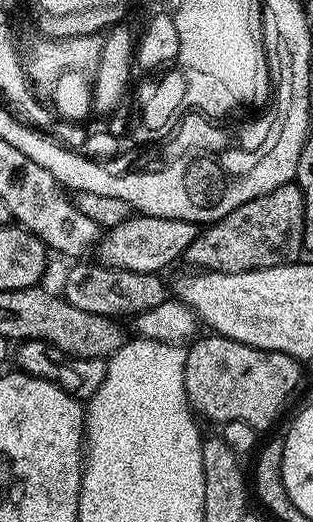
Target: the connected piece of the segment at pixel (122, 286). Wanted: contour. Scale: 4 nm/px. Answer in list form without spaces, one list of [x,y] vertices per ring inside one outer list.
[[[76,263],[72,270],[64,277],[64,290],[62,296],[64,300],[69,301],[78,311],[93,313],[99,317],[109,317],[119,319],[125,317],[131,319],[138,316],[142,311],[150,311],[158,307],[158,303],[169,300],[168,285],[163,281],[160,273],[143,273],[142,271],[126,271],[113,265],[97,263],[97,265],[84,265],[88,263]]]

